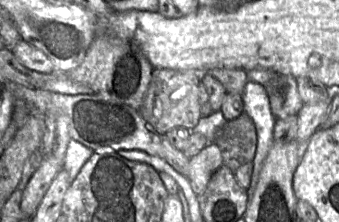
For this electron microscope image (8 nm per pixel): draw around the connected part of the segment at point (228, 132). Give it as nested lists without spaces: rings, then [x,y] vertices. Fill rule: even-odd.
[[[242,113],[221,126],[214,141],[219,147],[223,165],[235,172],[240,166],[253,162],[257,148],[257,133],[253,120]]]

